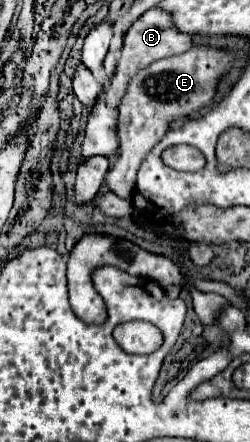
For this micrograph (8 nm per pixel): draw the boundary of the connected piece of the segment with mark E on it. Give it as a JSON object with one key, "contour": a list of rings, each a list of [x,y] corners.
{"contour":[[[190,48],[184,54],[162,58],[150,66],[138,70],[128,86],[126,94],[118,104],[118,138],[120,138],[120,156],[116,158],[110,172],[104,176],[104,184],[110,192],[118,194],[124,200],[132,198],[136,172],[144,156],[152,150],[156,142],[168,132],[172,118],[188,116],[204,106],[208,106],[216,92],[218,78],[230,68],[232,56],[226,50],[214,48]]]}

